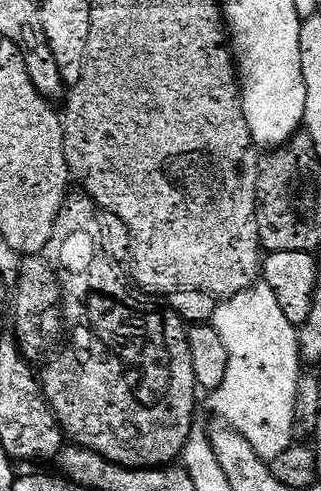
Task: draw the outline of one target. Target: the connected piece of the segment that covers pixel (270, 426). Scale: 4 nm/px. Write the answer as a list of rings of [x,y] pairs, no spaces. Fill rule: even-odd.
[[[258,281],[243,293],[222,302],[211,326],[217,330],[219,337],[223,337],[223,345],[229,354],[227,381],[219,385],[215,395],[217,411],[228,426],[249,442],[251,449],[255,449],[261,459],[272,461],[295,442],[293,426],[297,423],[297,382],[301,379],[303,368],[298,328],[287,321],[283,309],[279,309],[275,293],[271,293],[264,281]]]

